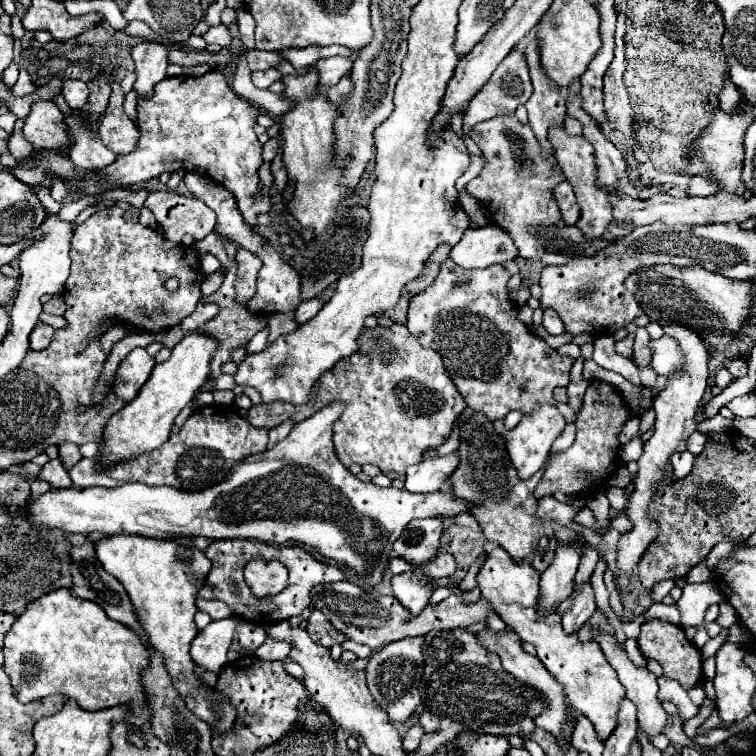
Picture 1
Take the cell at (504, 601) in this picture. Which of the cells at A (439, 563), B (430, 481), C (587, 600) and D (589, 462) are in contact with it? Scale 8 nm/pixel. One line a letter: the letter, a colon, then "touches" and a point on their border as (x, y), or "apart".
A: apart
B: apart
C: touches (563, 628)
D: apart

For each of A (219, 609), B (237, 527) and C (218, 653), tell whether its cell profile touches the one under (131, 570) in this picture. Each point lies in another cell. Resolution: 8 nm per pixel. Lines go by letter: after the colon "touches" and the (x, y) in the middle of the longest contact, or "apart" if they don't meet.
A: touches (195, 602)
B: touches (150, 537)
C: touches (190, 652)

